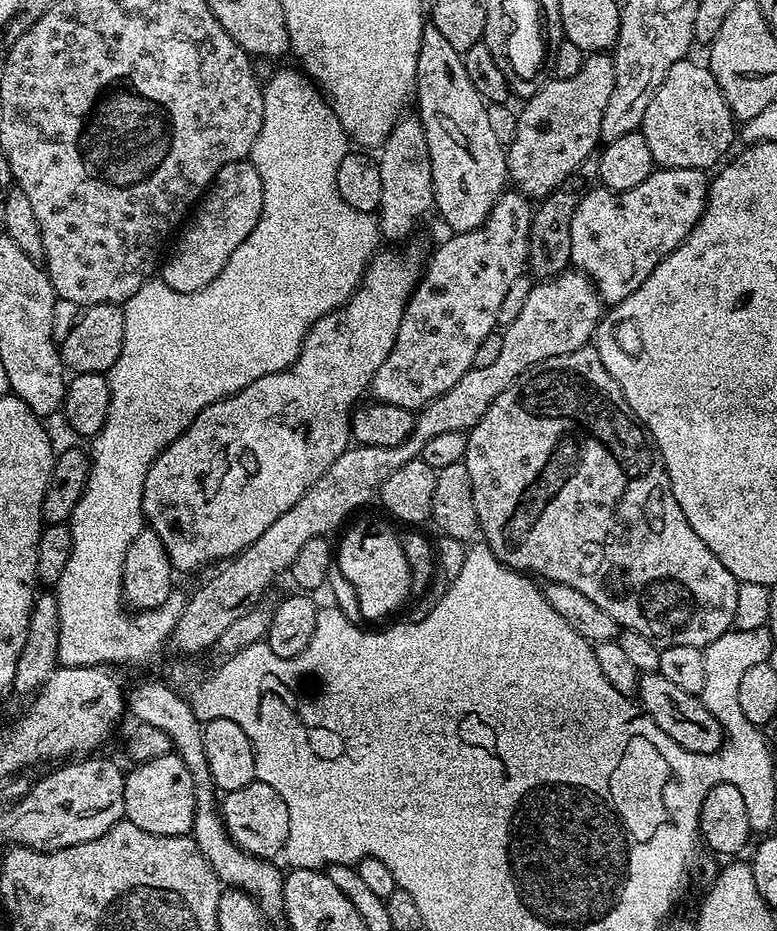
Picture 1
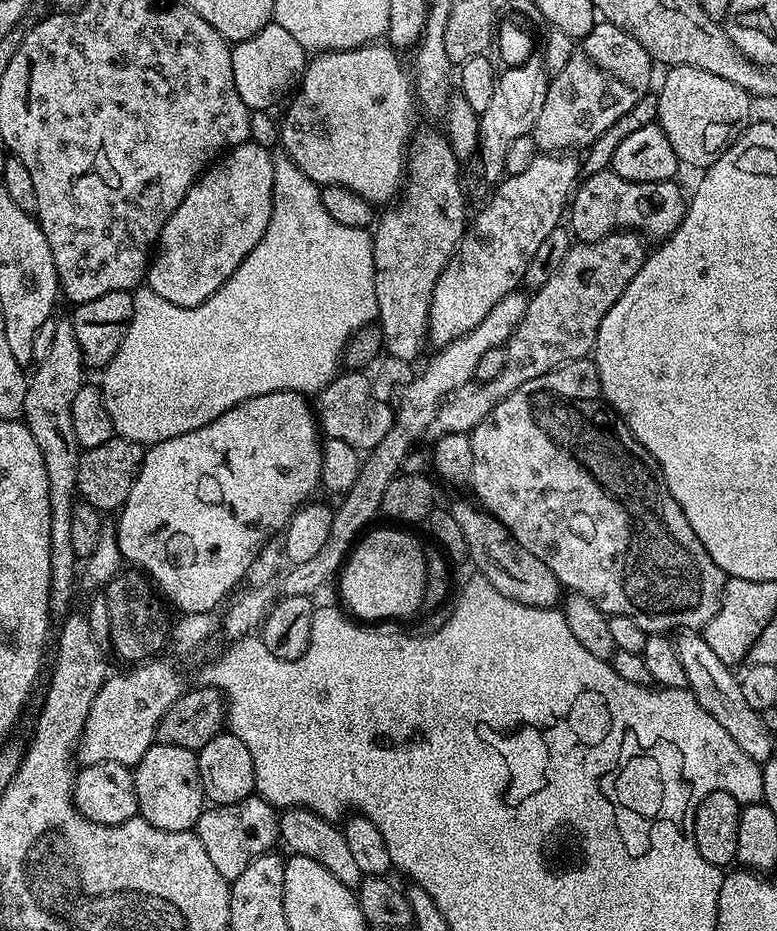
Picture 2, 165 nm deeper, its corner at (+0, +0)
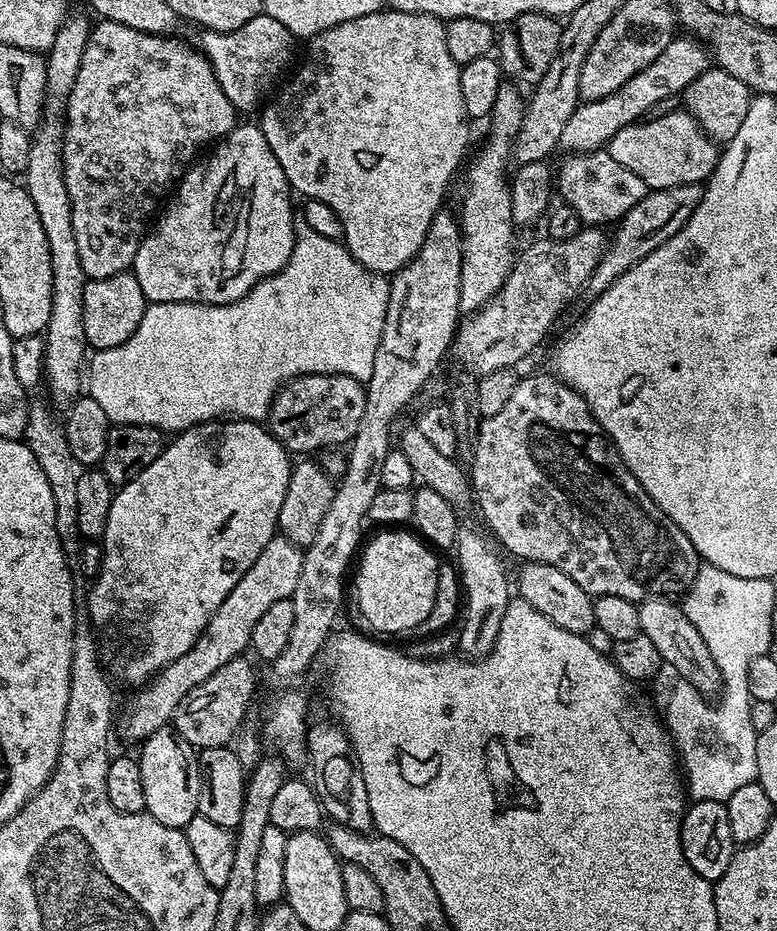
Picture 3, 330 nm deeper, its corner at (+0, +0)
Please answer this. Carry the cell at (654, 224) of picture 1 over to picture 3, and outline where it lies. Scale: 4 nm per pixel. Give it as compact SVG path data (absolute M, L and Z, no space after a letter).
M606 150L581 152L567 157L569 160L558 168L558 196L563 203L578 210L584 226L612 226L622 219L650 190L638 174L626 170Z

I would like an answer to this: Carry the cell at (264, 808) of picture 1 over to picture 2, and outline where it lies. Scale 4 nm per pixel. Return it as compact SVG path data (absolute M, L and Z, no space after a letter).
M253 794L242 802L205 807L194 831L202 846L206 846L206 854L210 854L210 862L214 862L218 874L231 882L238 878L238 874L242 874L242 870L246 870L246 866L250 866L250 862L254 862L254 858L277 847L280 818L273 805Z

